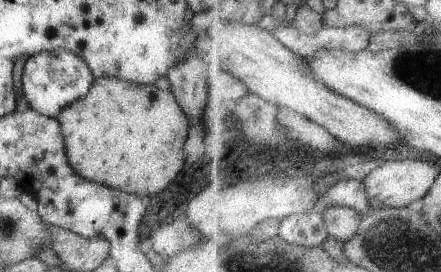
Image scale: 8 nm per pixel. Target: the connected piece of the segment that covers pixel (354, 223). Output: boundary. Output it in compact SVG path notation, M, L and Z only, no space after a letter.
M350 206L330 207L324 214L331 235L344 243L359 232L363 220L360 210Z

